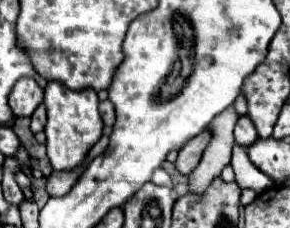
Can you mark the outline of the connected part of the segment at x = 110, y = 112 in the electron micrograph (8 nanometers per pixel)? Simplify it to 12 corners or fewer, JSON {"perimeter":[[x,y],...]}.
{"perimeter":[[100,103],[100,115],[106,127],[114,125],[114,105]]}

